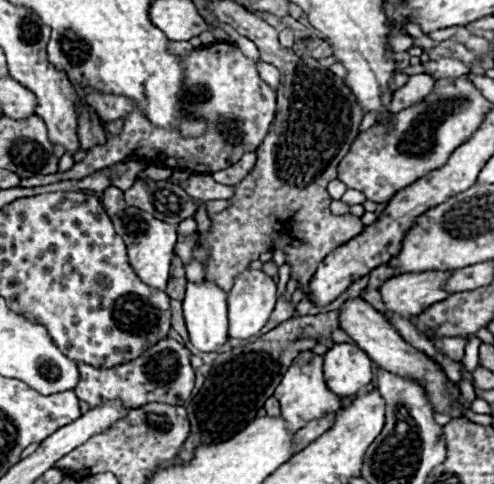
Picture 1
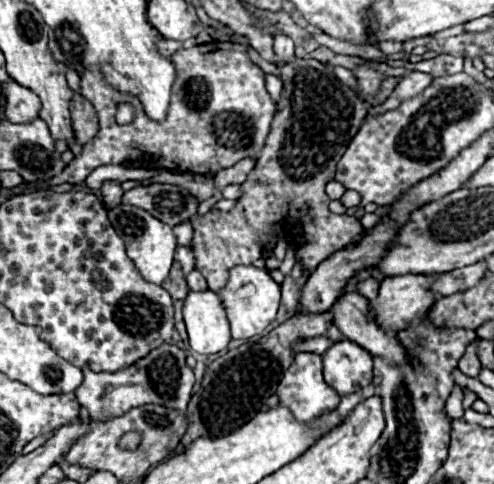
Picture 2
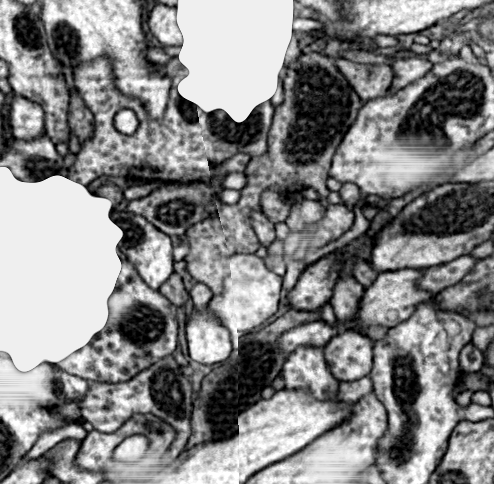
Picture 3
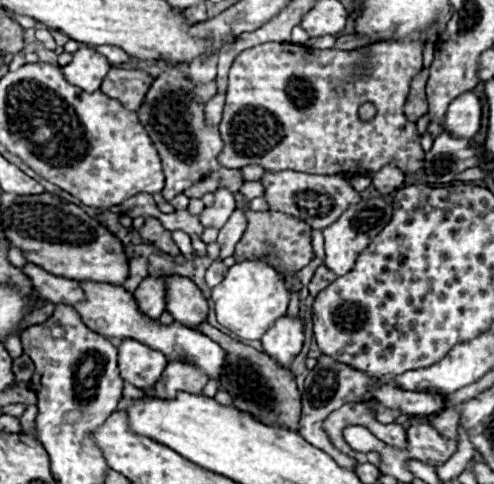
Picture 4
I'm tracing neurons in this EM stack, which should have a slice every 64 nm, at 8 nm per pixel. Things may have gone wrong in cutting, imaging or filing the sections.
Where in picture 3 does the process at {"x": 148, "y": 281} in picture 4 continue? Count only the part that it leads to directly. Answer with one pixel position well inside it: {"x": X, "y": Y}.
{"x": 346, "y": 297}

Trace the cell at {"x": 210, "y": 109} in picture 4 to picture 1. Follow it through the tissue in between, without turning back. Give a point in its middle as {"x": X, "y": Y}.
{"x": 268, "y": 72}

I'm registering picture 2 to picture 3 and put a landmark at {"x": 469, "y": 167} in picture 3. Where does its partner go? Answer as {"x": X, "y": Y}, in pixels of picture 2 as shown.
{"x": 469, "y": 176}

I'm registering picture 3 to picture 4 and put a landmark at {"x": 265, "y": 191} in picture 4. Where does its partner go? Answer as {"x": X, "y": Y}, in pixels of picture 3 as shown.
{"x": 228, "y": 182}

